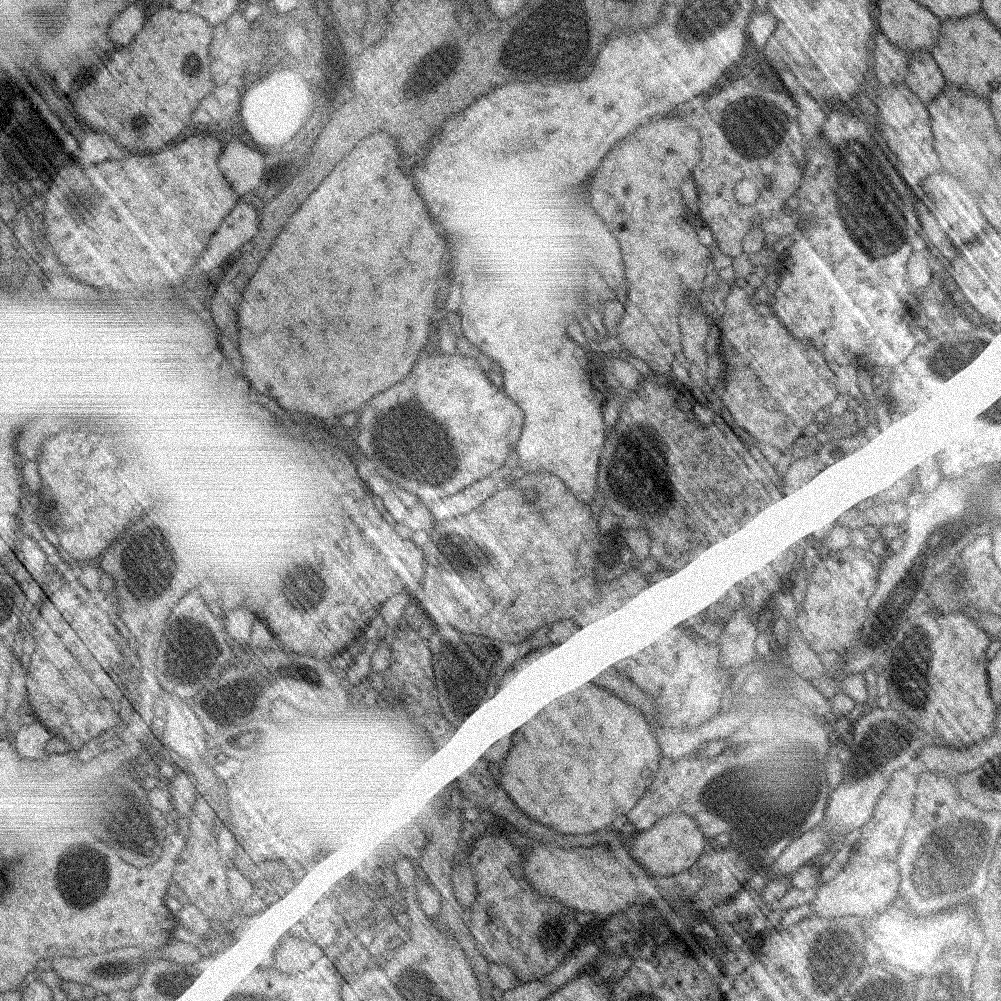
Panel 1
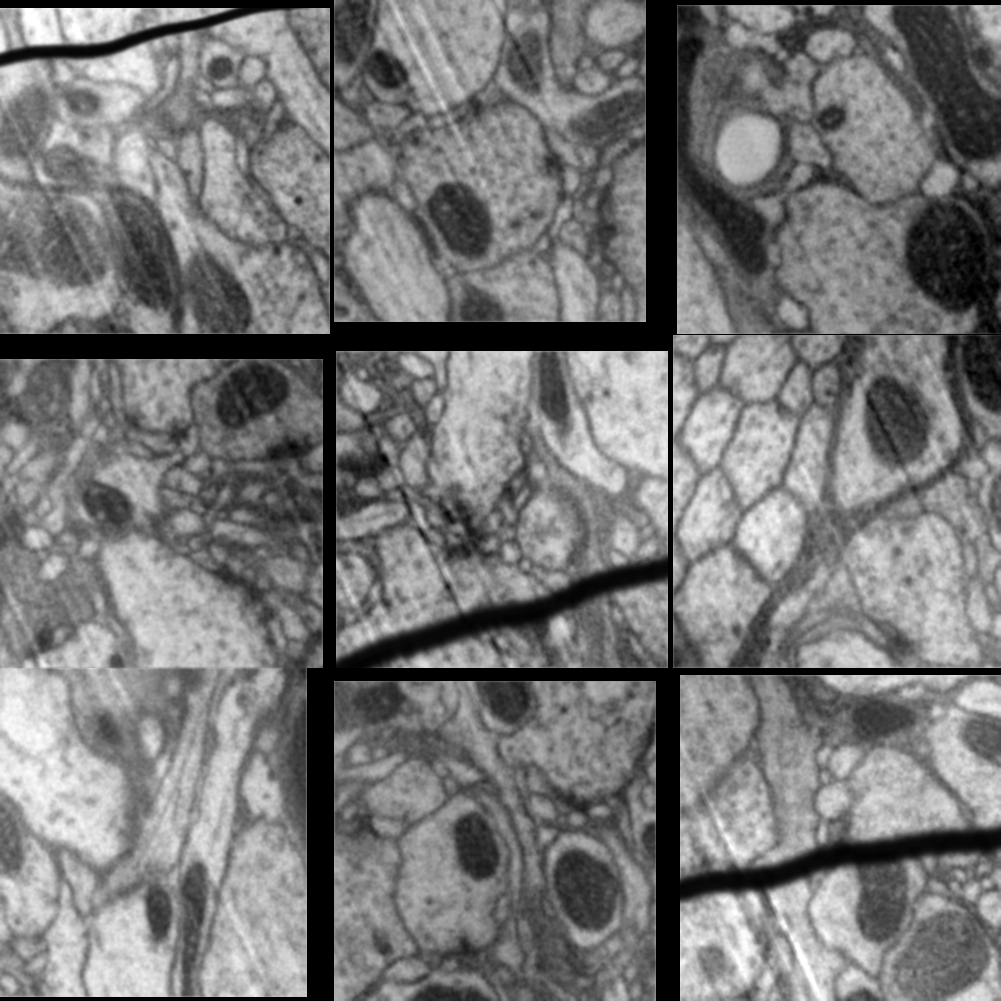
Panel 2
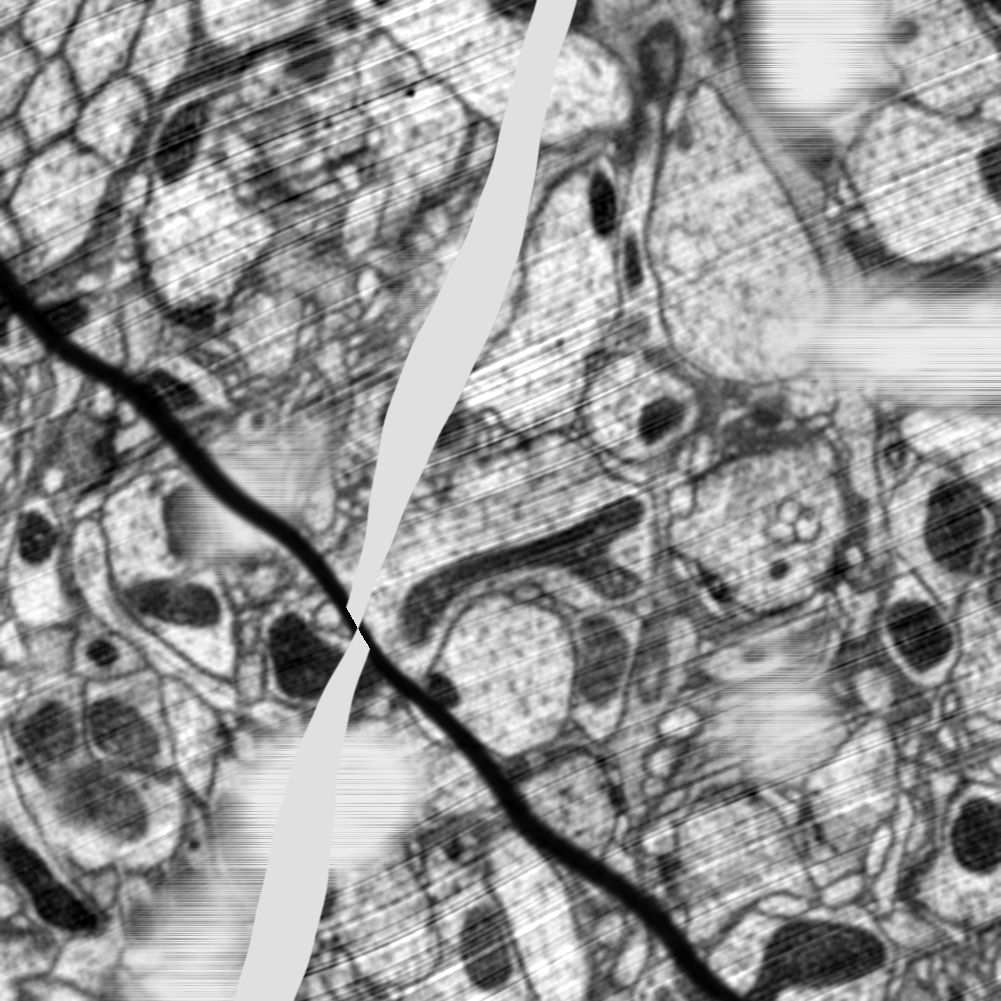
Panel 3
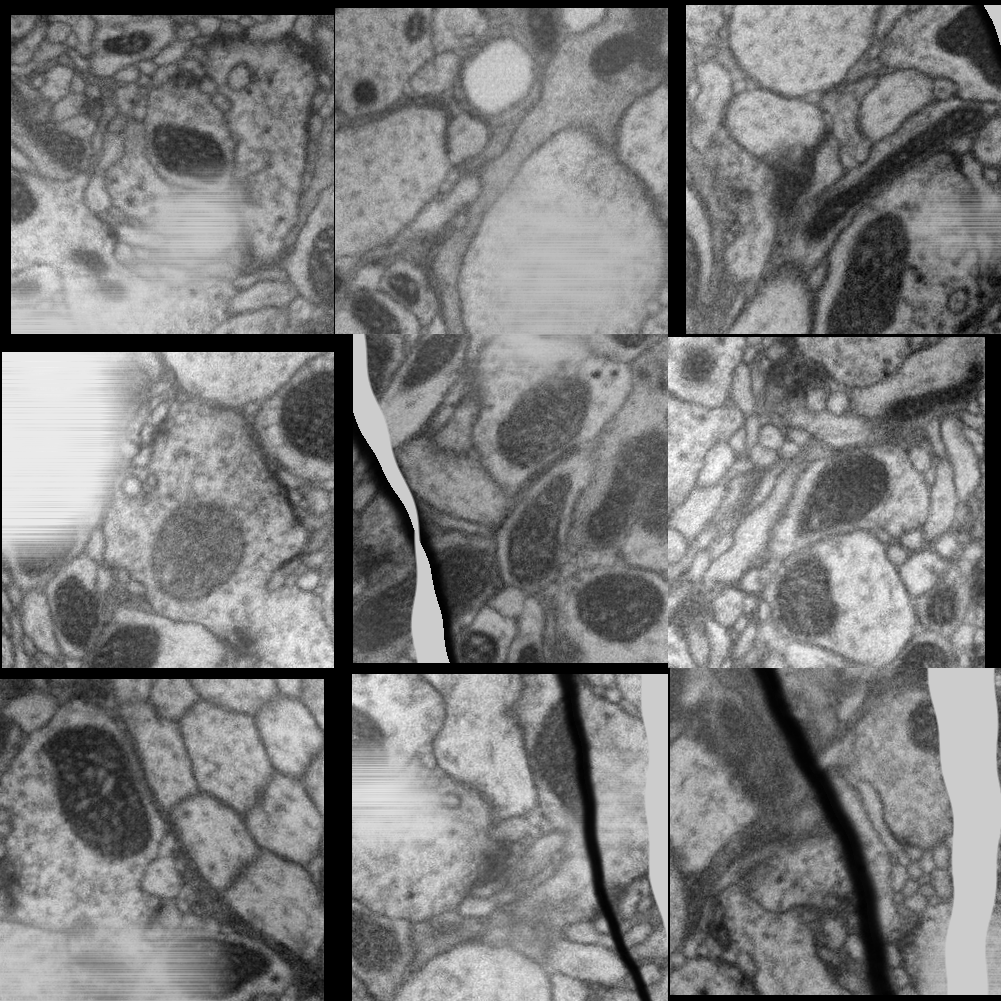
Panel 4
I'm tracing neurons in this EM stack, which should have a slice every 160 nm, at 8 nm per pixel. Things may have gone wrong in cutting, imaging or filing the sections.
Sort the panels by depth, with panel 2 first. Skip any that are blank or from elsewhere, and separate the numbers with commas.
2, 3, 1, 4

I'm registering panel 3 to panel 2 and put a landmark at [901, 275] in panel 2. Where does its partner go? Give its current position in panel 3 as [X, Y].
[955, 188]

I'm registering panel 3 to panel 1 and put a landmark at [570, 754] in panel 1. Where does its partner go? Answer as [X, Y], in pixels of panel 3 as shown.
[521, 687]

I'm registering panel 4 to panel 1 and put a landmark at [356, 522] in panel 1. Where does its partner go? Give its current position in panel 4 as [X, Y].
[266, 496]

